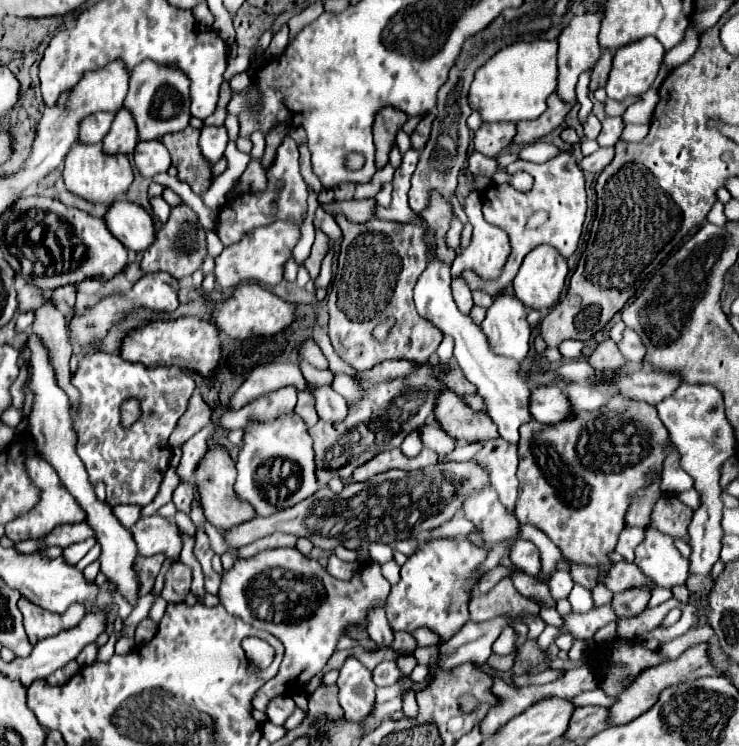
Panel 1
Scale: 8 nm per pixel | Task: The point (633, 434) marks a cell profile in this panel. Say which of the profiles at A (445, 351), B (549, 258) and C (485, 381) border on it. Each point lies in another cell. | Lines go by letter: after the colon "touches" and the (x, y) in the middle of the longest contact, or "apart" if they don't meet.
A: apart
B: apart
C: touches (519, 427)

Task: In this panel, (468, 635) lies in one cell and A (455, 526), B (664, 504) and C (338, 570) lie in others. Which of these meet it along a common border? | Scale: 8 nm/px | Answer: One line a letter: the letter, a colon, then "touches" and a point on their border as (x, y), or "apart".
A: apart
B: apart
C: apart

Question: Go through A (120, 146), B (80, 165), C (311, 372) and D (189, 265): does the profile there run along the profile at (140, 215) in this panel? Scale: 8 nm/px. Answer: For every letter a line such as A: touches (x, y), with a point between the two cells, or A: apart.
A: apart
B: touches (114, 201)
C: apart
D: touches (149, 245)

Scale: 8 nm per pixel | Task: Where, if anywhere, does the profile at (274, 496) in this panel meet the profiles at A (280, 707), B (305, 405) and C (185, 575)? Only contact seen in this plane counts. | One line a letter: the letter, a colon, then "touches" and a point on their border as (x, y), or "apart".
A: apart
B: touches (302, 418)
C: apart

